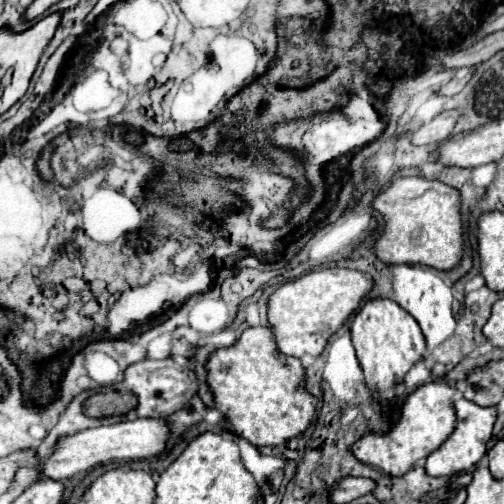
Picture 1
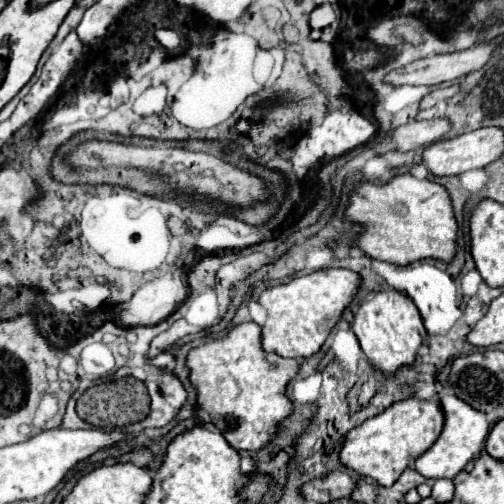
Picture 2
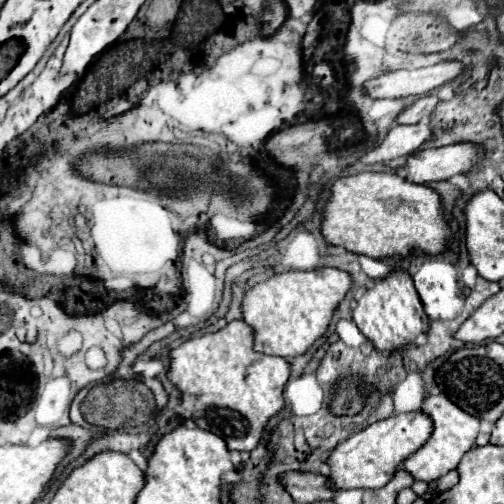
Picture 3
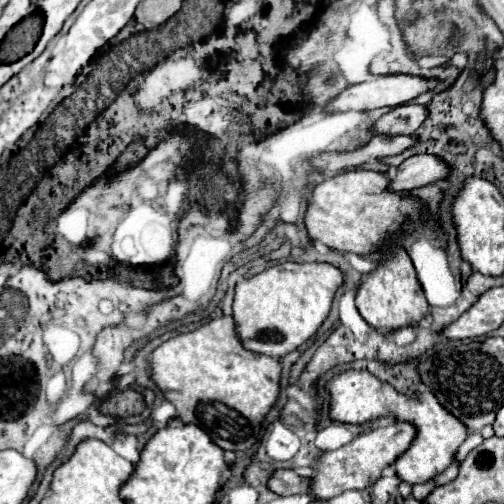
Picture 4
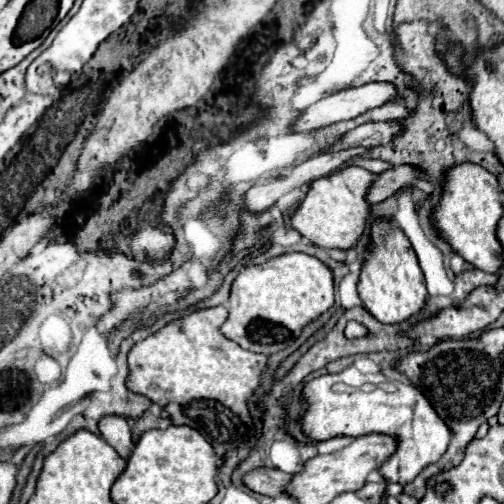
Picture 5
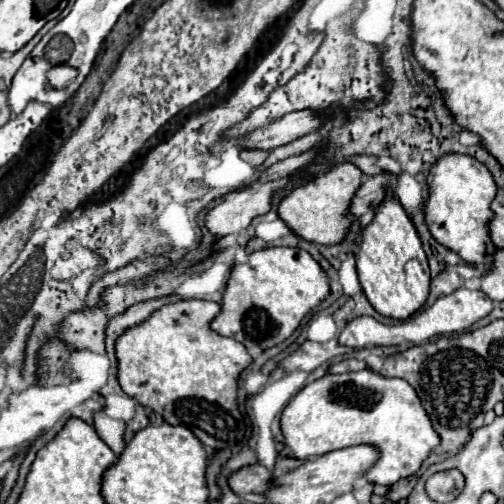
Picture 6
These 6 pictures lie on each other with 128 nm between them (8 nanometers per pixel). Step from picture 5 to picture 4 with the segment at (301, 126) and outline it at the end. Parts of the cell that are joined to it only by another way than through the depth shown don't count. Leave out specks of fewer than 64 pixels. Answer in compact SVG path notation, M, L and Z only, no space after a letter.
M392 74L378 76L368 82L354 84L340 92L330 104L328 112L348 112L348 110L374 110L382 106L400 106L416 96L436 88L440 80L422 78L412 74Z

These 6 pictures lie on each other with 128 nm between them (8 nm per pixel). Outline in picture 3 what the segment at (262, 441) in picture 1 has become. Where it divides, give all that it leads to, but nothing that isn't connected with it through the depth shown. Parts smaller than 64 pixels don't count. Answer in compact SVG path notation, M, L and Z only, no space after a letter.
M232 320L220 332L190 338L170 354L172 364L168 378L172 380L174 386L180 388L182 406L192 412L192 420L200 428L220 436L228 444L228 450L240 450L240 452L254 450L262 438L268 420L284 408L282 390L290 376L290 364L284 358L254 352L252 346L254 346L254 328L248 326L244 320Z

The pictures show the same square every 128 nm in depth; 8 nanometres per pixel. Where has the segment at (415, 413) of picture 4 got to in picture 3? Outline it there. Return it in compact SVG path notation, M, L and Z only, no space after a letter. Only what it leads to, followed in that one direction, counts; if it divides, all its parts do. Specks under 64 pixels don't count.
M438 394L438 396L428 396L424 400L422 412L426 412L432 422L434 422L434 430L430 440L416 450L412 456L406 458L404 468L406 472L410 472L414 476L414 480L424 480L424 482L434 482L438 476L448 474L450 470L456 470L460 458L474 446L476 436L480 432L480 420L470 416L468 412L464 412L462 408L458 408L452 400L448 400L448 396Z

